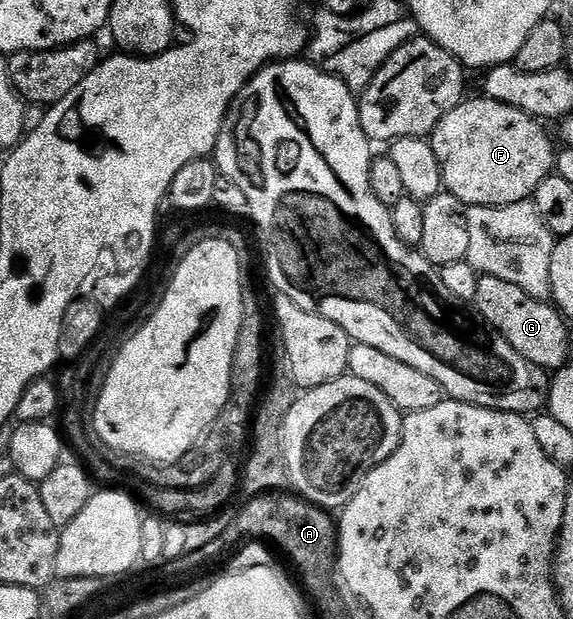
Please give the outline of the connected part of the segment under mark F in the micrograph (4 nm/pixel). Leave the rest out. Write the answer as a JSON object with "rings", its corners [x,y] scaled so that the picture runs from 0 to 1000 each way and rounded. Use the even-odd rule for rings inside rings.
{"rings":[[[834,153],[829,163],[808,162],[805,170],[798,170],[768,192],[747,223],[768,263],[777,310],[803,321],[815,334],[892,331],[927,323],[935,302],[942,302],[942,296],[949,296],[949,289],[969,278],[970,234],[960,229],[958,218],[939,202],[944,200],[914,179],[846,153]]]}

